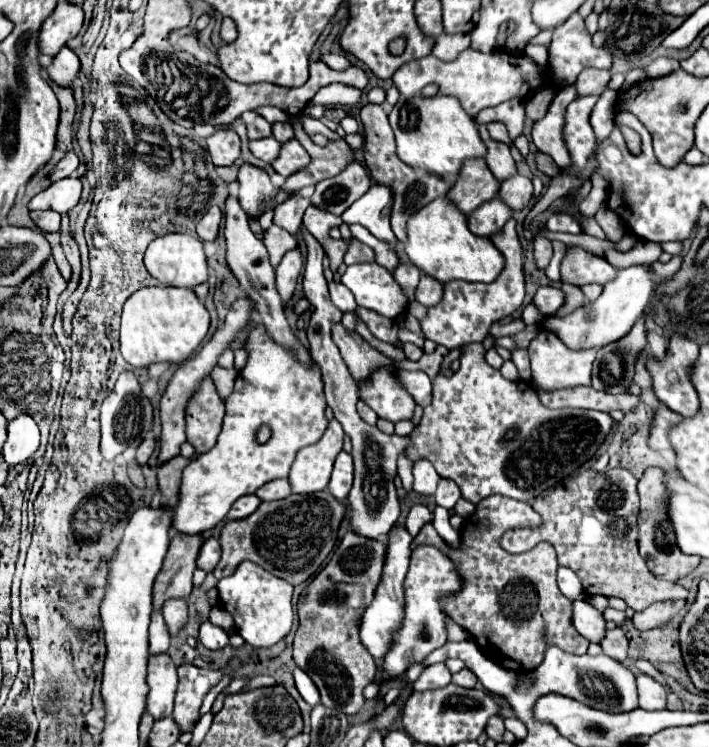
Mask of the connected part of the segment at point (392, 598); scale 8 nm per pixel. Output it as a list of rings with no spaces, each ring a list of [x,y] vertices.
[[[395,525],[387,539],[387,561],[383,565],[383,577],[375,589],[375,599],[367,607],[363,615],[363,625],[359,631],[359,637],[363,641],[363,647],[373,655],[375,661],[381,661],[387,653],[387,647],[391,645],[391,633],[399,627],[403,619],[403,579],[409,569],[409,557],[411,557],[411,541],[413,537],[403,525]]]

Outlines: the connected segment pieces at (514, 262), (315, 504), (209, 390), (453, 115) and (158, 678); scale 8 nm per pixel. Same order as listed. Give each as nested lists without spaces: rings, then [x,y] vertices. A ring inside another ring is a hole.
[[[509,219],[507,225],[489,237],[493,245],[503,253],[505,267],[503,273],[491,285],[471,285],[469,281],[449,281],[443,285],[443,299],[439,305],[427,309],[427,315],[419,321],[425,339],[431,339],[447,349],[457,349],[475,341],[483,341],[489,325],[501,317],[517,311],[525,299],[525,271],[523,271],[523,243],[515,229],[515,219]]]
[[[329,491],[289,495],[281,501],[261,503],[251,517],[225,523],[219,537],[223,555],[213,569],[213,575],[223,579],[231,575],[241,561],[253,561],[291,585],[301,585],[321,569],[327,555],[333,551],[343,515],[345,505],[341,505]]]
[[[205,377],[185,409],[187,441],[195,447],[195,453],[205,453],[215,447],[223,425],[223,415],[225,401],[217,393],[211,377]]]
[[[415,95],[409,99],[399,99],[389,113],[389,125],[395,133],[397,157],[403,159],[409,167],[421,167],[435,175],[457,175],[465,159],[485,157],[487,153],[473,119],[461,109],[455,97]]]
[[[151,655],[147,685],[147,711],[151,717],[155,721],[169,717],[173,713],[173,697],[177,691],[177,671],[169,655]]]

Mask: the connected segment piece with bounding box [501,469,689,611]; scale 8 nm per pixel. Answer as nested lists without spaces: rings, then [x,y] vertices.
[[[593,469],[581,471],[565,479],[561,485],[545,491],[535,499],[533,509],[541,515],[543,523],[539,527],[517,527],[509,529],[501,537],[501,547],[509,553],[525,553],[533,549],[537,543],[547,541],[557,551],[557,561],[561,567],[569,567],[577,573],[583,583],[585,595],[603,595],[603,597],[619,597],[633,611],[643,611],[657,601],[669,599],[687,599],[687,589],[679,583],[661,581],[647,569],[643,557],[637,549],[637,513],[639,513],[639,495],[637,495],[637,479],[627,469],[607,469],[605,473],[597,473]]]

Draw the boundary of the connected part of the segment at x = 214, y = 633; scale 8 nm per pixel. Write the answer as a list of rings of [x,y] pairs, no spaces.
[[[205,621],[201,625],[201,631],[199,631],[199,641],[207,647],[207,649],[223,649],[227,643],[229,643],[229,635],[227,631],[223,631],[221,627]]]

